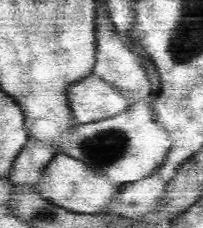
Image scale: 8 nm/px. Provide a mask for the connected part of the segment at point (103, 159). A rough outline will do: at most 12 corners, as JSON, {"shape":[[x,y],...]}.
{"shape":[[154,96],[78,124],[60,152],[116,186],[166,162]]}

